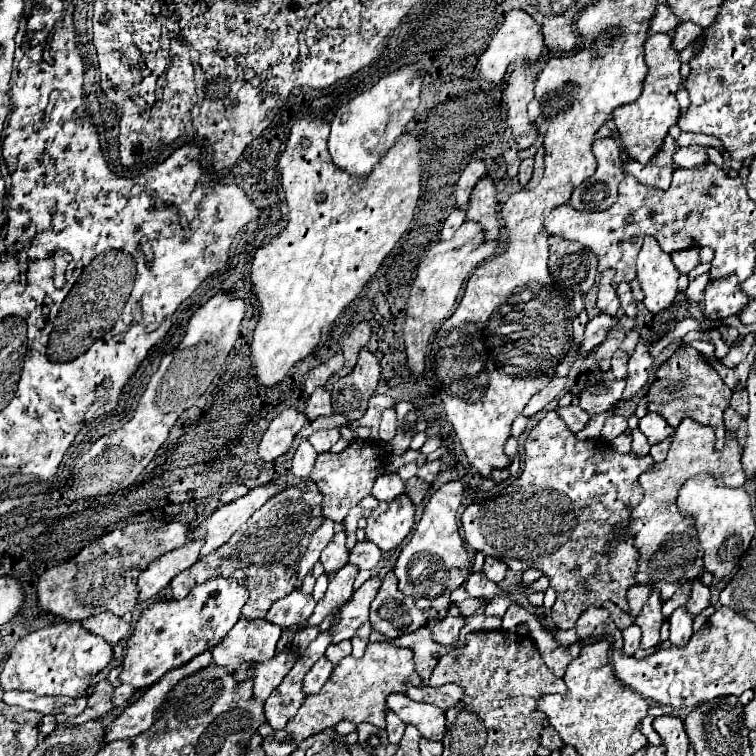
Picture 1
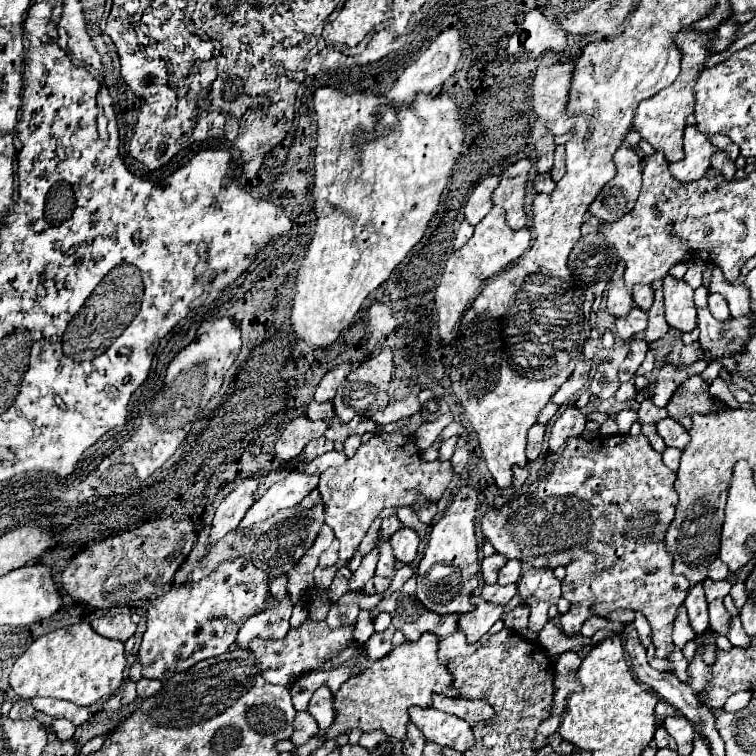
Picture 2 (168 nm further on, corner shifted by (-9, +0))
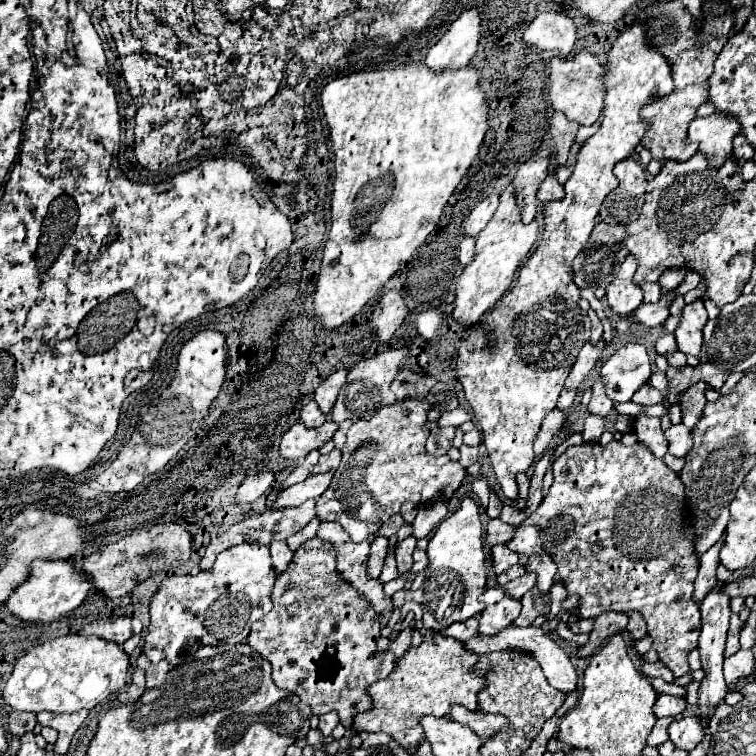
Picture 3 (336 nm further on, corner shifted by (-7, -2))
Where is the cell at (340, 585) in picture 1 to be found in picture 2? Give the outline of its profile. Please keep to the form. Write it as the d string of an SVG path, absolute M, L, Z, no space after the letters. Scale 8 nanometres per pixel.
M373 548L373 550L361 560L361 566L353 572L353 576L351 576L351 580L349 580L349 590L363 588L365 582L367 582L369 578L373 578L375 568L377 568L377 560L379 560L379 548Z

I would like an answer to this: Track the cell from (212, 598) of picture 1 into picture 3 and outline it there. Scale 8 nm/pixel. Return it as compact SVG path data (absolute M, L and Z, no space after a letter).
M239 544L223 550L211 570L203 570L195 576L171 576L165 578L159 586L157 594L151 598L151 624L143 644L143 654L157 664L167 660L169 664L181 664L189 656L193 656L203 646L225 646L225 644L239 644L247 638L251 624L261 620L273 606L271 606L271 588L275 584L275 570L271 564L269 548L259 544Z

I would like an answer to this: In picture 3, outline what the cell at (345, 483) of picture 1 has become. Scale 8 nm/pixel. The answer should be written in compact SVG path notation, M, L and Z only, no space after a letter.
M411 400L395 402L373 414L371 420L355 422L347 432L347 444L343 446L343 460L333 474L331 486L317 498L317 518L321 522L337 522L349 534L351 542L363 542L369 536L377 534L379 526L391 518L391 512L397 514L405 502L425 504L431 500L449 500L451 494L461 486L467 470L453 462L451 458L435 458L425 452L425 440L429 430L423 428L427 422L427 410L431 404L427 400Z

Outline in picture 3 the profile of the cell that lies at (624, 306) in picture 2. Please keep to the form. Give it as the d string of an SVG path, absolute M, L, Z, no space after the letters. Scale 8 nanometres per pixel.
M627 256L619 268L619 274L615 280L607 286L607 302L609 308L619 314L619 316L629 316L641 302L643 302L643 292L639 286L633 284L633 274L637 268L635 256Z

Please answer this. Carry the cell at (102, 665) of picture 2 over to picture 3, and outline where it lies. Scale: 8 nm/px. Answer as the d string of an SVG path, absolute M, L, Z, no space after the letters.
M67 634L29 650L17 660L5 690L5 702L21 712L77 712L81 708L93 708L109 694L127 684L129 656L121 646L97 636Z

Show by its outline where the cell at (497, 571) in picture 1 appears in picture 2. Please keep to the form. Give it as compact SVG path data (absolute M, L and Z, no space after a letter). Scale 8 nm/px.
M509 560L503 568L501 568L501 572L499 572L499 584L513 584L513 582L517 582L519 578L521 578L521 570L523 570L523 564L521 564L521 560Z

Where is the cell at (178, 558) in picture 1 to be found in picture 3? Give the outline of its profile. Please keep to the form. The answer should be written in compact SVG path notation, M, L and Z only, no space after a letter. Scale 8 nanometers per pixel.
M261 472L257 476L249 476L241 482L237 494L235 494L235 502L239 506L243 504L249 504L249 502L255 502L259 496L265 494L265 490L271 486L273 482L273 474L271 472Z

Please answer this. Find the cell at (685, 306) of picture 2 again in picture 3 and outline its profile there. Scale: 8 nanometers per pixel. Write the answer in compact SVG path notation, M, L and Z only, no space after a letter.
M699 298L691 304L685 304L685 308L681 312L681 322L675 330L677 346L679 346L681 352L699 356L705 322L707 322L707 312L705 312L705 306Z

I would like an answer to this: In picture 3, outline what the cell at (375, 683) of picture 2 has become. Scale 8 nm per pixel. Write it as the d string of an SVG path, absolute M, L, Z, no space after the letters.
M427 630L417 648L409 648L395 660L395 668L385 680L367 688L367 694L373 698L373 708L353 718L353 730L357 734L385 732L399 746L415 748L423 738L423 728L419 726L421 716L445 716L451 704L461 704L469 710L477 708L477 692L485 686L485 678L483 672L471 672L475 662L477 656L467 654L461 642Z

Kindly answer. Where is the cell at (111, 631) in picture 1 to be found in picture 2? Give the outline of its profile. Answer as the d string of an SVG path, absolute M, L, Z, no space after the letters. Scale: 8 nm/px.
M103 616L91 622L93 630L105 638L115 638L115 640L129 640L135 634L135 624L131 622L129 616Z

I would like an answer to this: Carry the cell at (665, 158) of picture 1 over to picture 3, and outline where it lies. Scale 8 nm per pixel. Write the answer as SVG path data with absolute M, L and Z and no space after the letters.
M711 114L707 118L695 118L689 124L689 142L697 142L699 154L707 156L711 168L721 168L725 160L733 156L733 136L739 134L739 122L723 118L723 114Z

